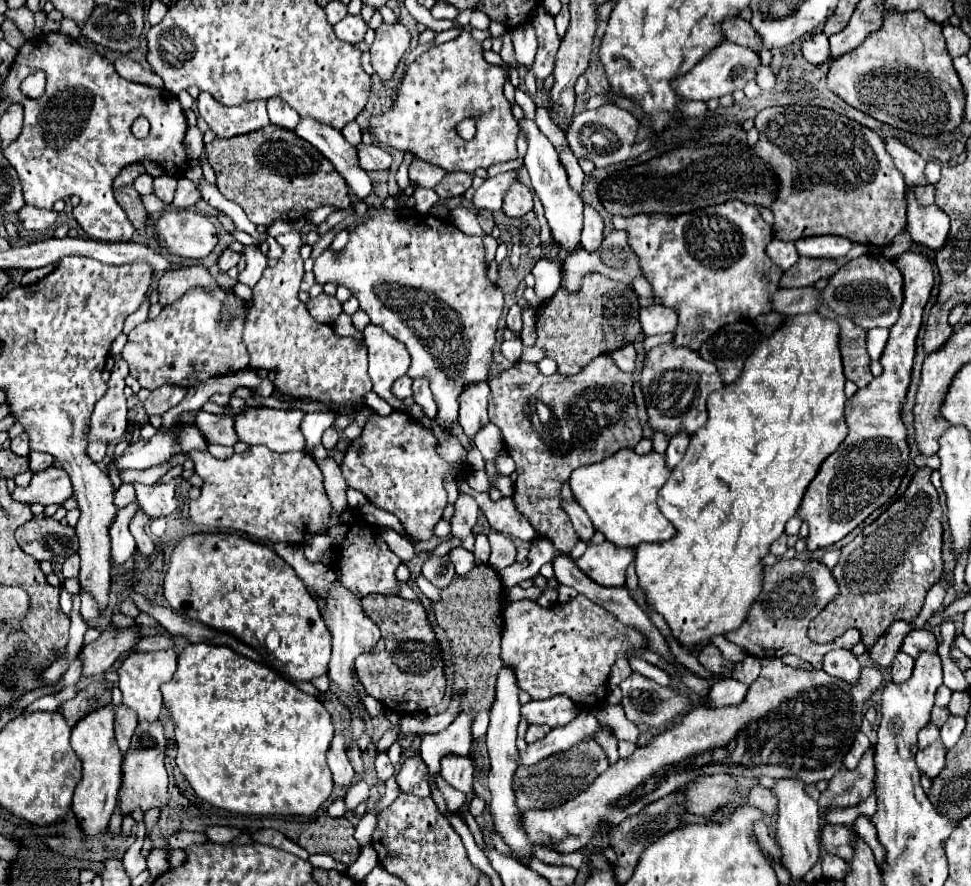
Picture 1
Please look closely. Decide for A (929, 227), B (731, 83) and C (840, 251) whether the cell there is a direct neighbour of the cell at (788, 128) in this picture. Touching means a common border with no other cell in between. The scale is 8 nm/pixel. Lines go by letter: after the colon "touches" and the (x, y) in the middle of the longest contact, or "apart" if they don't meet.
A: touches (906, 208)
B: apart
C: touches (826, 234)

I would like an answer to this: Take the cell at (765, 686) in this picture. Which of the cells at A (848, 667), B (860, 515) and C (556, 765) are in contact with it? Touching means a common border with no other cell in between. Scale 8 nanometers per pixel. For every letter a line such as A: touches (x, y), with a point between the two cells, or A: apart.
A: touches (842, 679)
B: apart
C: touches (571, 798)

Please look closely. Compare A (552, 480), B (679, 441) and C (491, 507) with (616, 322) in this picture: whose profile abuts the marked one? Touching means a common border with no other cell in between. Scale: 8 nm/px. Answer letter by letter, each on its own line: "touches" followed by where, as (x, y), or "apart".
A: touches (582, 367)
B: apart
C: apart

